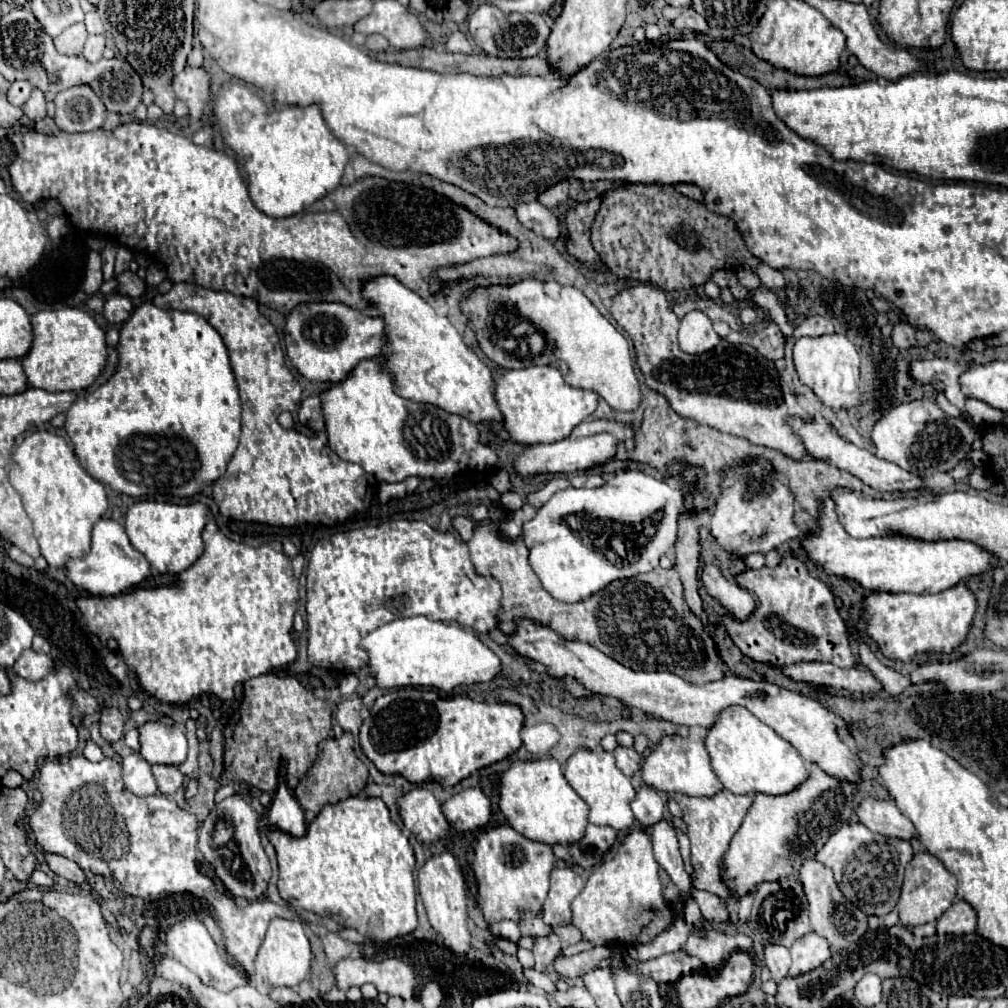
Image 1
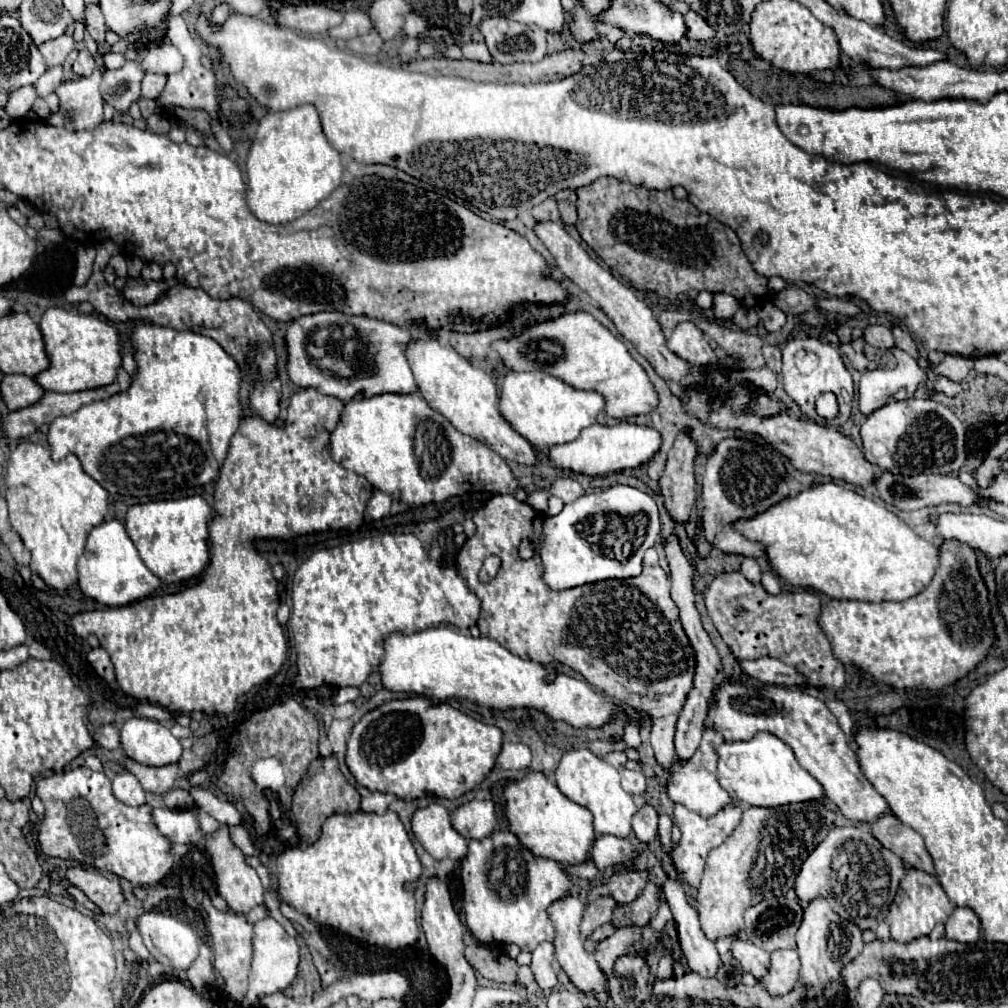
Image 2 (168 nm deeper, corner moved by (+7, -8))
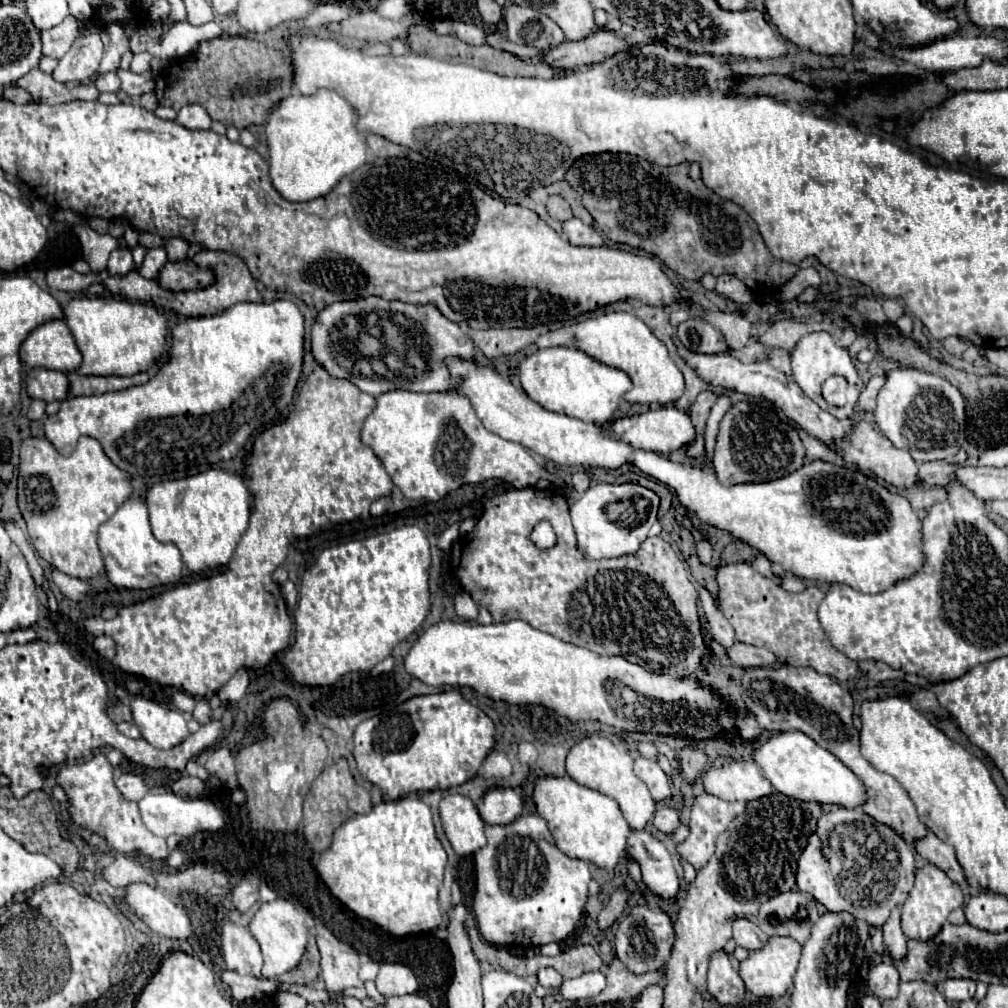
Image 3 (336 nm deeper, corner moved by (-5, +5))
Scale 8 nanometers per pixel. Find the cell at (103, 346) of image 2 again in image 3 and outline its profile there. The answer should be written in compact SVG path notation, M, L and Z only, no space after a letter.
M72 298L64 306L64 320L82 354L78 374L90 376L132 376L148 370L166 348L166 316L142 302L126 302L122 298Z

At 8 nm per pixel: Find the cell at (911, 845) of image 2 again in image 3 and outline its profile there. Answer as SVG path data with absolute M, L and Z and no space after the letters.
M928 832L924 838L918 838L914 842L914 848L924 860L928 860L928 862L936 864L940 870L944 870L950 880L954 880L958 884L964 882L964 872L956 860L954 848L950 844L942 842L936 834Z

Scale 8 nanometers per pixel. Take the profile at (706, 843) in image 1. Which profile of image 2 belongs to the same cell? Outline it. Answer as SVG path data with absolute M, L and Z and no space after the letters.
M682 805L674 807L674 823L680 827L682 839L680 839L680 845L672 851L672 863L674 863L674 867L678 871L678 879L682 883L688 883L694 889L700 885L700 877L702 877L702 869L706 863L708 851L718 847L736 829L736 825L740 823L740 815L742 815L742 809L738 805L726 807L724 811L716 813L714 817L708 817L708 819L700 817L698 813L694 813Z

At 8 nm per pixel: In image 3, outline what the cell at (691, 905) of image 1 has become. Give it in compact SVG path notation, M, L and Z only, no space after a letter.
M716 950L708 968L708 992L718 1004L738 1004L744 998L744 982L732 968L726 950Z

